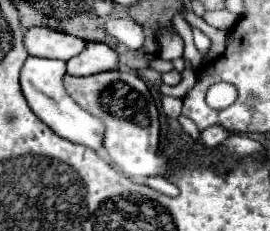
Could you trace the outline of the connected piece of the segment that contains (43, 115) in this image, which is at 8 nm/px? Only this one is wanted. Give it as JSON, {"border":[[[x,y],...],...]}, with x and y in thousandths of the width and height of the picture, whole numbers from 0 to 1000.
{"border":[[[104,247],[81,316],[74,316],[74,368],[81,403],[111,455],[111,472],[215,584],[267,619],[296,619],[333,645],[378,645],[385,567],[393,541],[378,515],[333,498],[319,472],[304,472],[237,385],[230,333],[244,316],[244,264],[222,255],[156,255],[156,247]]]}

